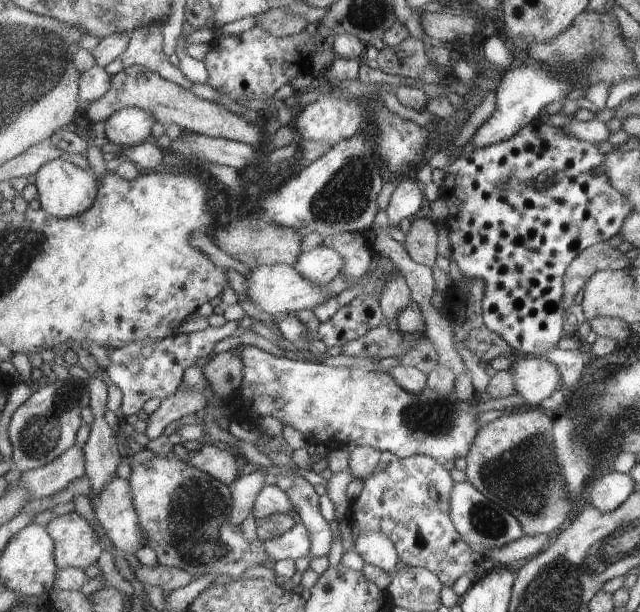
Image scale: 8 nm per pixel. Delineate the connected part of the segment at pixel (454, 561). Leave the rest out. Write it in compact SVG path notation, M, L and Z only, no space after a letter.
M423 454L408 458L394 458L385 471L372 475L363 482L361 494L352 501L350 506L350 525L359 527L360 533L367 531L383 531L391 537L401 561L407 566L428 569L437 574L445 587L452 587L461 575L477 575L481 563L485 561L482 553L477 553L473 546L465 541L457 526L453 523L451 513L451 497L456 487L451 470L441 460Z

